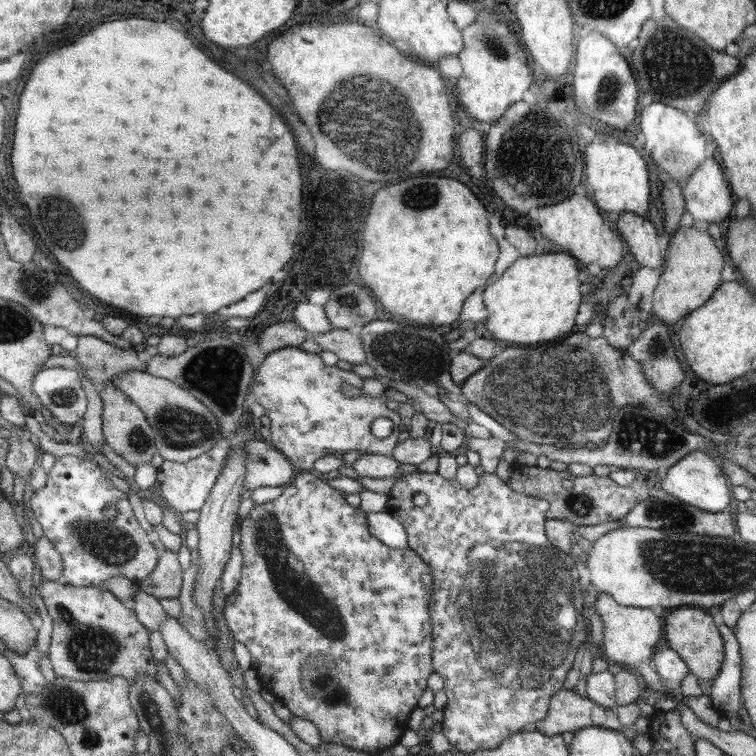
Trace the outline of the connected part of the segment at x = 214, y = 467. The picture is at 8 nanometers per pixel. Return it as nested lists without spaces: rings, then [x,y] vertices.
[[[221,438],[219,443],[210,451],[196,458],[184,461],[164,460],[162,465],[157,469],[157,481],[160,485],[160,492],[178,514],[184,512],[200,512],[207,503],[211,489],[215,486],[216,480],[223,472],[225,460],[228,452],[232,448],[232,440]]]

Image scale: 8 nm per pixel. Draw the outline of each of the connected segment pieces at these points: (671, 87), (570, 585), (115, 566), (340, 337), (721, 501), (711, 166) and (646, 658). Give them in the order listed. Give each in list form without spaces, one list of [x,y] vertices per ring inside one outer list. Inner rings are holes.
[[[664,18],[660,22],[648,20],[644,24],[644,36],[640,36],[636,46],[636,56],[632,56],[632,68],[640,76],[640,88],[654,96],[654,102],[670,104],[674,108],[684,108],[700,112],[722,82],[738,72],[738,60],[712,50],[700,36],[680,28],[674,20]]]
[[[416,470],[416,472],[402,475],[392,486],[390,494],[387,495],[386,512],[404,526],[409,548],[414,550],[418,556],[422,556],[422,560],[432,570],[430,574],[434,578],[434,583],[432,583],[430,613],[432,614],[432,638],[434,638],[435,652],[432,664],[435,666],[436,674],[444,678],[443,690],[448,698],[443,708],[442,734],[448,738],[450,744],[458,752],[472,753],[480,749],[495,749],[508,736],[522,730],[526,724],[538,723],[540,720],[546,719],[548,711],[551,710],[552,695],[564,688],[564,681],[566,681],[568,671],[572,668],[574,656],[576,656],[580,644],[586,640],[586,634],[590,634],[590,628],[586,626],[588,620],[580,618],[582,616],[582,590],[578,584],[580,578],[578,578],[576,562],[572,558],[568,558],[563,550],[556,548],[547,537],[546,522],[549,508],[546,500],[516,492],[496,473],[488,474],[486,472],[483,476],[479,476],[479,483],[472,490],[468,490],[456,479],[448,480],[437,472],[426,473]],[[415,494],[426,494],[428,504],[422,507],[415,506],[413,502]]]
[[[63,455],[56,458],[53,467],[47,474],[46,485],[34,491],[30,507],[42,526],[43,536],[62,555],[64,572],[60,580],[69,585],[108,588],[106,586],[108,580],[117,576],[124,576],[138,583],[152,575],[159,562],[154,546],[150,544],[146,532],[140,528],[138,520],[134,518],[128,496],[112,486],[112,482],[100,472],[98,463],[86,462],[74,455]],[[107,505],[114,505],[118,509],[118,516],[113,520],[108,520],[102,515],[102,509]]]
[[[330,329],[328,332],[312,336],[312,340],[322,348],[334,352],[340,361],[351,365],[361,365],[366,361],[362,340],[355,329]]]
[[[692,452],[686,458],[682,458],[670,468],[668,476],[664,478],[662,488],[672,496],[691,504],[699,510],[708,513],[727,512],[726,506],[730,504],[730,490],[726,486],[726,478],[720,470],[720,466],[706,456],[704,452]]]
[[[710,158],[683,184],[685,210],[695,221],[720,222],[732,210],[732,196],[720,164]]]
[[[599,593],[600,598],[594,604],[595,610],[603,620],[603,640],[601,656],[608,662],[618,662],[625,668],[640,672],[642,668],[650,668],[654,646],[662,636],[662,622],[650,609],[625,607],[620,605],[610,594]]]

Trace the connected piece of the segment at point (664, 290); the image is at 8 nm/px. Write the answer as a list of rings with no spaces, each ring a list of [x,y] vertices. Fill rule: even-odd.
[[[689,227],[684,231],[678,231],[674,234],[674,241],[670,243],[670,252],[668,260],[662,267],[663,272],[660,274],[658,284],[655,286],[652,294],[652,311],[662,321],[669,324],[674,324],[680,318],[686,318],[692,314],[692,311],[704,306],[708,299],[712,298],[718,286],[720,286],[720,274],[722,274],[722,266],[724,266],[724,254],[716,248],[714,240],[710,238],[710,234],[706,231],[700,232],[696,228]]]

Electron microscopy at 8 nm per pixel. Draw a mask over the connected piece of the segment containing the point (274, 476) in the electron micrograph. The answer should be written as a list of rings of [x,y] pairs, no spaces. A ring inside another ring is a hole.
[[[252,436],[252,440],[247,440],[243,446],[246,453],[244,453],[244,466],[248,468],[247,478],[244,479],[244,489],[254,490],[263,486],[285,486],[292,482],[294,476],[294,468],[290,466],[290,462],[286,460],[287,456],[266,442],[260,436]]]

